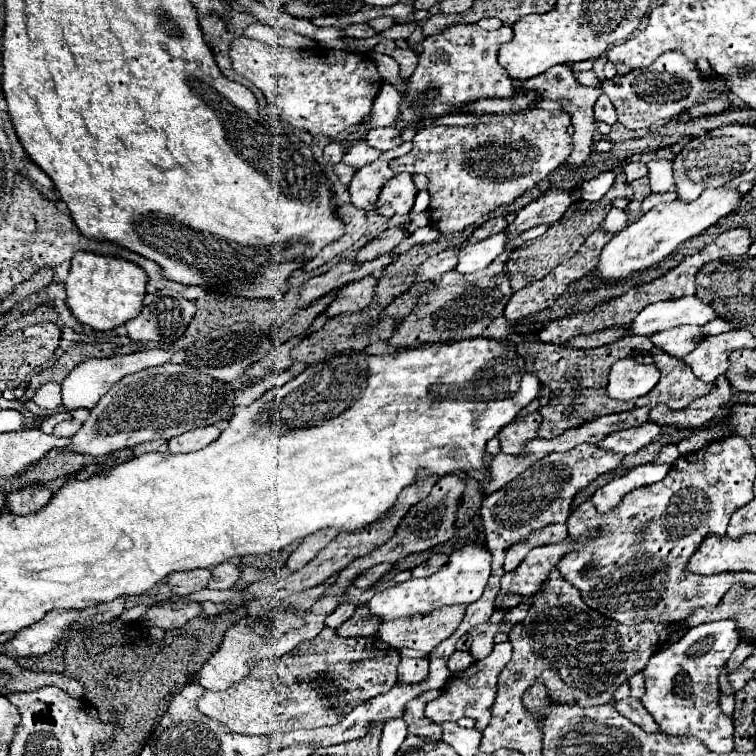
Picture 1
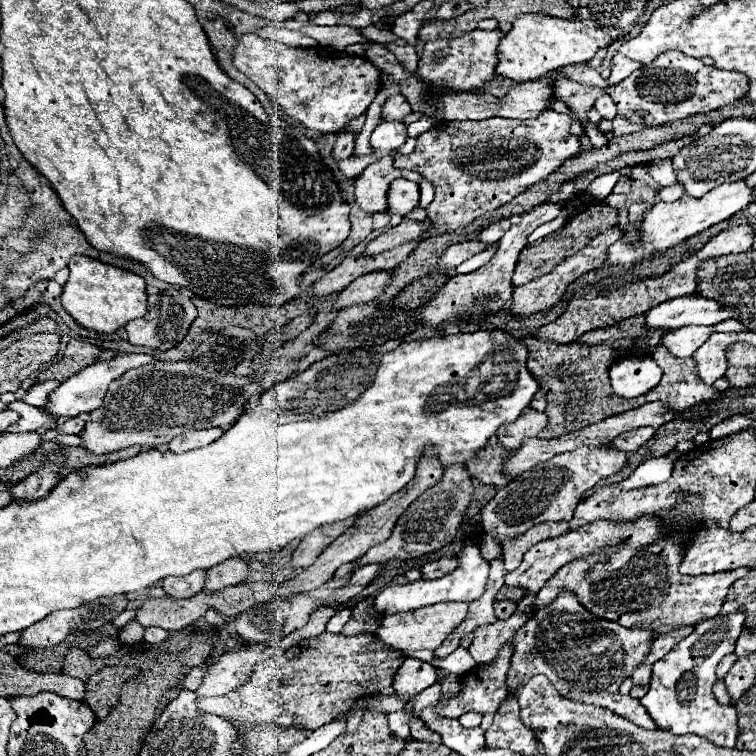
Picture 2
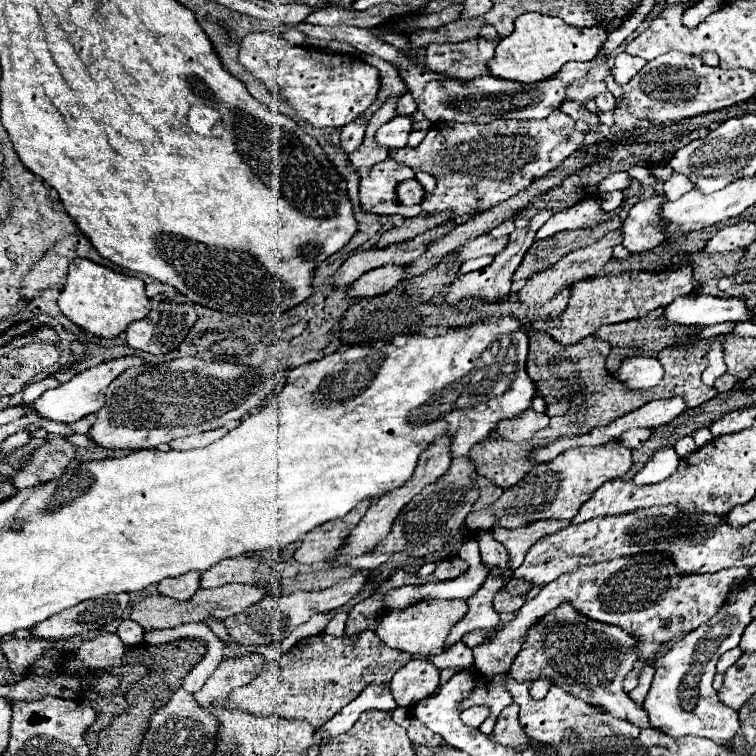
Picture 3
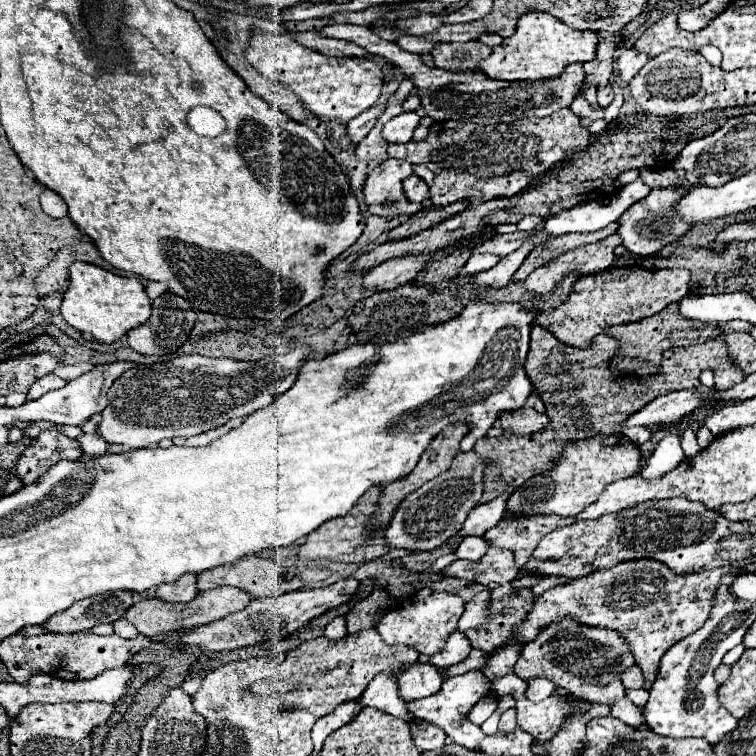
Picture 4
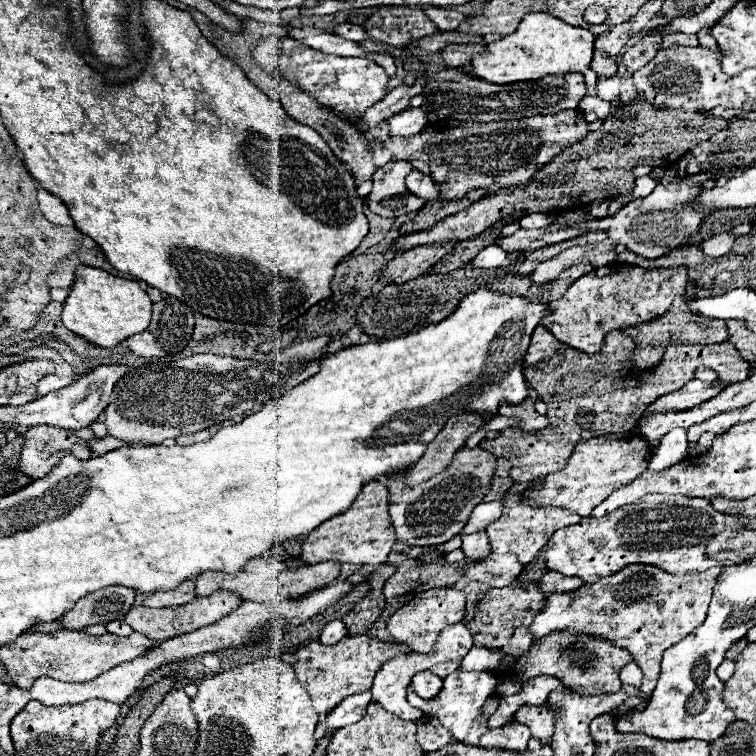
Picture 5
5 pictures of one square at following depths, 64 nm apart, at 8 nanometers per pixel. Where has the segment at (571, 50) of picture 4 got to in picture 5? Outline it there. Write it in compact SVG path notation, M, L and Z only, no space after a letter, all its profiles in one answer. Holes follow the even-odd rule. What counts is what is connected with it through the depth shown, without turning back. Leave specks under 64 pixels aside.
M532 12L520 20L520 26L514 34L504 36L494 44L488 44L486 54L478 54L472 58L472 74L486 82L510 84L510 82L540 80L548 74L582 72L586 95L592 96L596 94L597 84L597 76L589 67L594 54L594 40L596 36L590 30L570 26L544 12Z

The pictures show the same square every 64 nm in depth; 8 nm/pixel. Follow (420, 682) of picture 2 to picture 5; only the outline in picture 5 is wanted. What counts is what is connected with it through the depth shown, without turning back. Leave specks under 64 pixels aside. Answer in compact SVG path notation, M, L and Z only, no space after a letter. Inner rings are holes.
M422 670L416 676L412 676L408 688L412 688L420 698L434 698L440 688L442 688L442 678L438 678L434 672L430 670Z

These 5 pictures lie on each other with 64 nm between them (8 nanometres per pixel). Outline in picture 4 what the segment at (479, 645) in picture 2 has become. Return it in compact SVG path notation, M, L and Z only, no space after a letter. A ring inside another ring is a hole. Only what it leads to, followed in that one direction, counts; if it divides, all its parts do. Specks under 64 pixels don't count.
M626 560L612 568L602 568L590 572L588 576L572 578L566 584L556 584L536 598L536 604L532 604L528 610L524 624L516 626L516 632L508 644L502 644L496 648L496 652L486 654L482 674L492 682L510 674L524 642L532 640L546 624L556 622L562 616L572 616L580 624L618 630L628 640L636 664L644 672L644 688L650 688L656 678L662 654L684 636L696 632L708 620L718 588L718 578L726 572L734 572L734 568L678 576L658 560Z

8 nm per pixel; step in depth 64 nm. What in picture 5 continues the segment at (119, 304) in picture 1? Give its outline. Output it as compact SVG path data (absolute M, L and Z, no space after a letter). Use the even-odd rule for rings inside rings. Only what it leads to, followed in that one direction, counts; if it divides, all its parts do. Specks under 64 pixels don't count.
M80 266L76 270L76 280L64 302L62 322L68 330L86 338L88 342L104 348L114 348L132 334L142 332L150 324L152 300L146 290L134 278L112 276L106 270L92 266Z

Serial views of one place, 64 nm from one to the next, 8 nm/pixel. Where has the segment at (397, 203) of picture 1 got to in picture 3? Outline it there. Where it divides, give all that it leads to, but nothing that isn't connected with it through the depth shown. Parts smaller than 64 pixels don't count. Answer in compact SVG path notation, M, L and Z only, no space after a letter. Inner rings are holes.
M404 180L396 186L396 200L400 200L400 206L414 206L420 204L424 198L424 190L420 182L414 180Z

